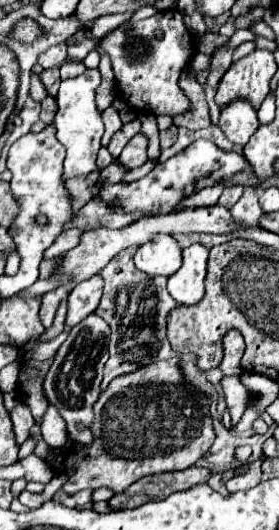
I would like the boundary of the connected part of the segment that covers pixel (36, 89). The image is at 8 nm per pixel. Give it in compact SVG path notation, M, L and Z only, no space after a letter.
M32 73L32 85L30 85L30 97L34 99L34 101L42 101L44 97L46 97L48 93L46 93L46 89L44 89L44 85L42 85L42 81L40 81L40 77L36 75L36 73Z

